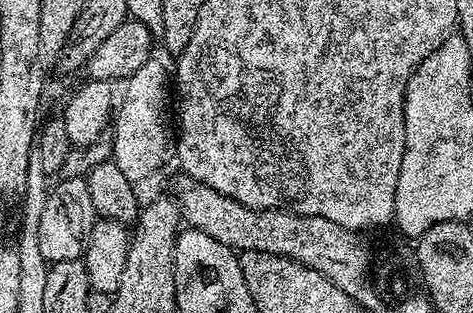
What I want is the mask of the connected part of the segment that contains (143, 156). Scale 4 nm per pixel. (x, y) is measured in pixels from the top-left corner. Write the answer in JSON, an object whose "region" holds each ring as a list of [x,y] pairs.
{"region":[[[151,57],[124,83],[124,97],[114,117],[111,136],[112,160],[120,171],[134,183],[158,170],[173,152],[174,129],[168,119],[168,93],[170,97],[170,73],[162,62]]]}

